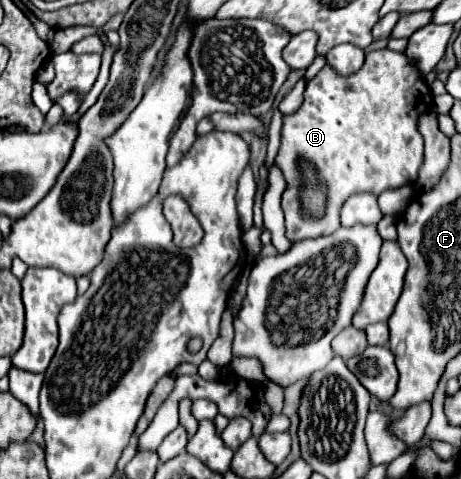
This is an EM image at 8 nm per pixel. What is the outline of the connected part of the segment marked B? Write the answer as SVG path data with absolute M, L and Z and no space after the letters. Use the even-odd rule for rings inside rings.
M388 48L374 50L366 56L364 66L344 78L338 76L330 66L324 66L314 80L306 84L304 104L296 114L286 116L282 124L282 144L276 156L276 164L286 176L286 188L281 197L281 207L286 216L286 236L290 242L304 238L328 236L340 228L340 208L344 200L358 192L380 194L388 188L400 188L416 182L420 164L424 164L424 140L416 130L416 120L420 114L432 108L432 92L418 74L418 68L402 52L392 52ZM301 160L314 166L318 182L326 188L326 208L320 219L308 218L301 211L302 174L299 170Z

